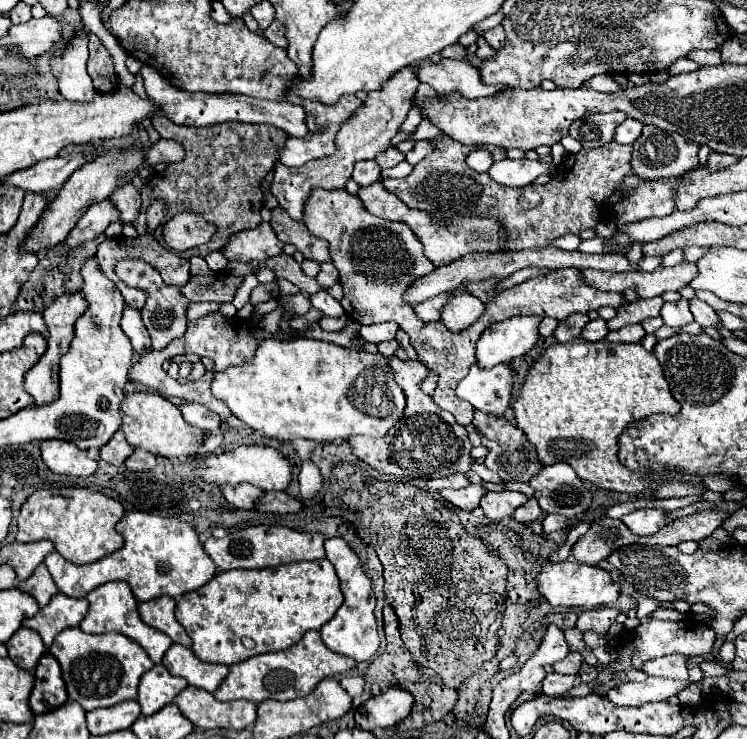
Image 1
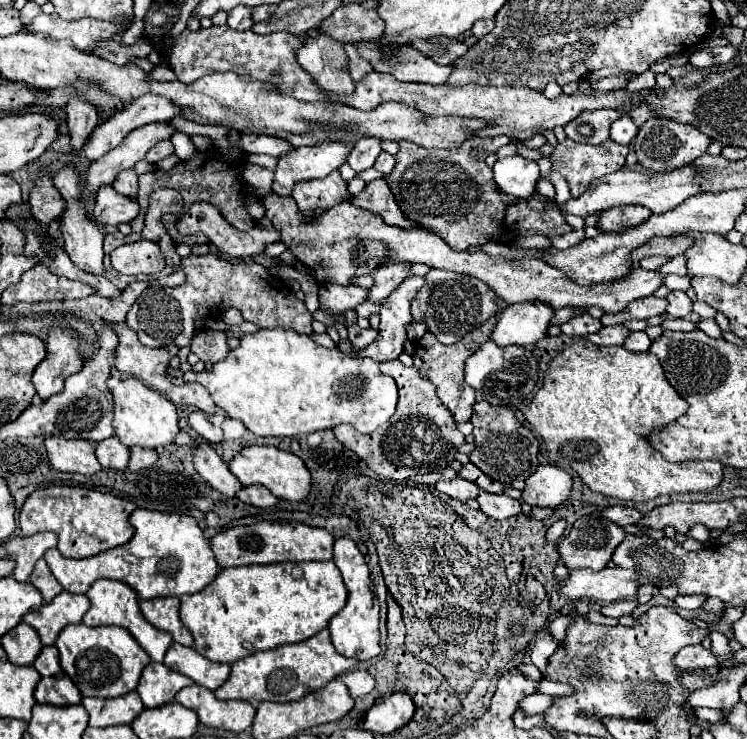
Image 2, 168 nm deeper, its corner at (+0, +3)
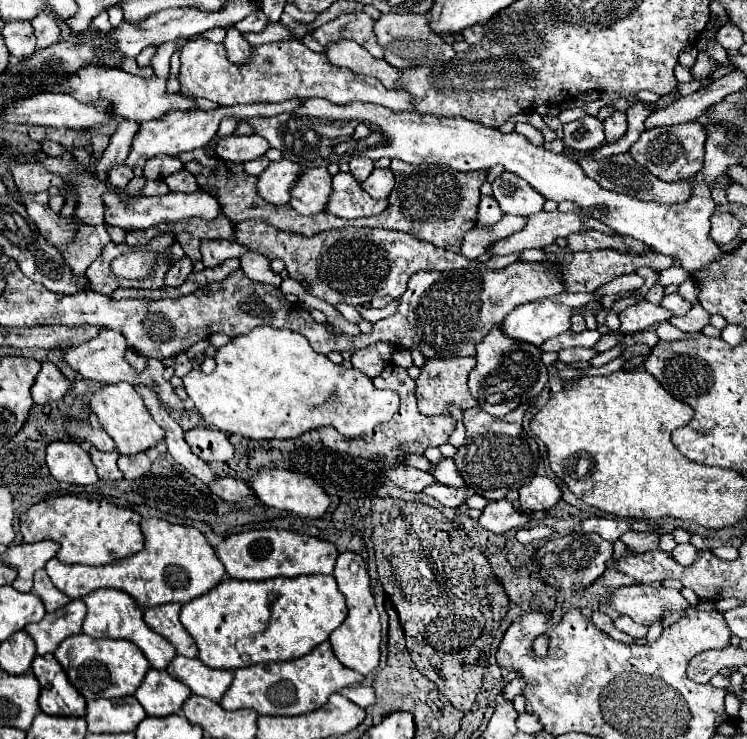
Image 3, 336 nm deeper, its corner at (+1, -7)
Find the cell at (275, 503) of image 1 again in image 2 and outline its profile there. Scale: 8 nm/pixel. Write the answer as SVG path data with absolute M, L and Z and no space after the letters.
M243 486L237 494L237 498L245 504L253 504L253 506L259 506L259 508L269 508L273 504L277 504L279 500L263 486Z

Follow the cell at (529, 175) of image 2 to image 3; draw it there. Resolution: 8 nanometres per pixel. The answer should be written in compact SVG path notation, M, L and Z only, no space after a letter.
M502 172L494 182L492 182L494 198L502 206L506 214L520 214L520 216L530 216L542 210L546 198L534 192L522 178Z

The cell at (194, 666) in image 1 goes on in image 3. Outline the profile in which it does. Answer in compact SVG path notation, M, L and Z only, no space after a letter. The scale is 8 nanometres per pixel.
M176 656L166 672L186 684L192 694L210 698L218 702L222 694L228 690L228 684L232 684L232 672L230 670L212 670L198 658L184 658Z

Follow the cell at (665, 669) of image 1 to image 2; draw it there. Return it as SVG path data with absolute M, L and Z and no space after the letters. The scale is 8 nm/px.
M693 644L681 648L675 662L679 668L711 668L715 666L715 656L701 644Z

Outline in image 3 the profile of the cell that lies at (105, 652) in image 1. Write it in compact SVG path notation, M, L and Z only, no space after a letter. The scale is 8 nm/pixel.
M76 634L72 638L66 638L58 646L54 656L62 664L72 686L86 700L96 700L96 698L114 700L114 698L132 696L150 668L148 660L132 642L112 640L112 638L90 638L86 634Z

